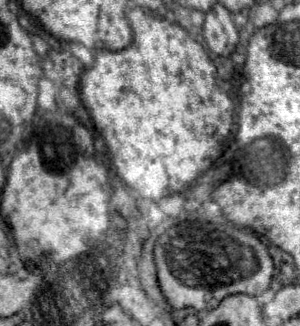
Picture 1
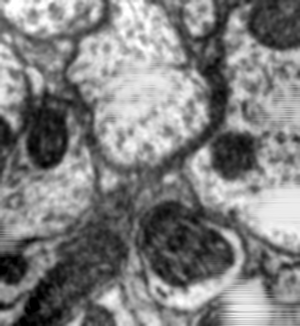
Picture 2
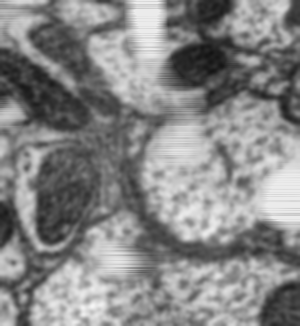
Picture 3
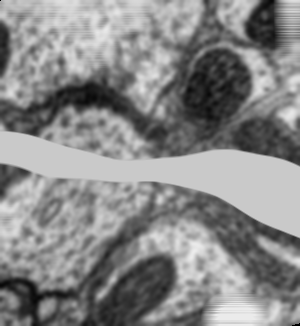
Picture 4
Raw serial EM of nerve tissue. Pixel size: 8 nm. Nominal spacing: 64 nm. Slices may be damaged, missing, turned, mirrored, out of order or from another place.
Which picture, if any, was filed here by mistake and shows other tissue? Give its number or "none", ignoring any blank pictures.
none

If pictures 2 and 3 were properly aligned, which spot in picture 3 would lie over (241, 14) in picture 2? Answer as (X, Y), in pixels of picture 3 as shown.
(299, 279)

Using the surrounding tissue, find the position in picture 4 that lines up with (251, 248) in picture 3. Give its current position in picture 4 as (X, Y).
(38, 103)

